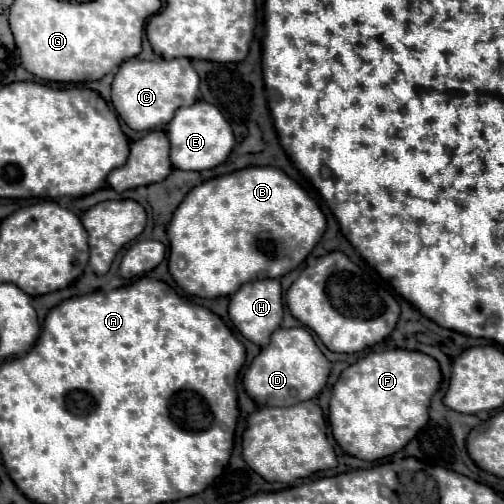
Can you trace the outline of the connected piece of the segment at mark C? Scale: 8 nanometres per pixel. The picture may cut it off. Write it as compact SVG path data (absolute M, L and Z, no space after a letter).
M134 57L120 65L112 81L112 103L124 123L134 131L158 129L174 117L178 107L192 105L194 101L198 101L198 73L186 57L170 61L142 61Z

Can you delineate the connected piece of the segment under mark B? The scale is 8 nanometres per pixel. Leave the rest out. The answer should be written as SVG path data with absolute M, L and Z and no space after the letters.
M246 167L246 169L240 169L240 171L234 171L234 173L228 173L228 175L220 175L220 177L214 177L210 181L204 181L200 185L196 185L186 197L184 201L176 207L170 223L168 223L168 239L170 239L170 257L168 257L168 271L172 275L172 279L176 281L178 287L182 287L186 293L190 295L196 295L196 297L204 297L204 299L214 299L214 297L224 297L224 295L232 295L240 289L240 285L248 283L248 281L254 281L254 279L266 279L266 277L282 277L286 273L290 273L292 269L296 269L306 257L308 253L314 249L314 245L320 241L322 233L326 229L326 217L324 213L320 211L320 207L316 205L316 201L296 183L292 181L284 171L280 169L274 169L274 167Z

